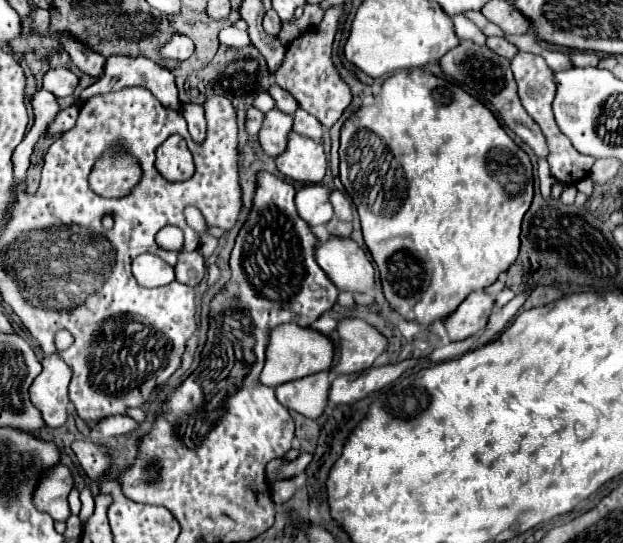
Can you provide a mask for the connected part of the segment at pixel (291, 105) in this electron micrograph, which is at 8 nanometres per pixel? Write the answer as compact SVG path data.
M272 83L267 92L275 99L275 103L277 103L277 109L281 109L283 113L289 113L289 115L293 115L297 109L299 109L299 103L295 101L295 97L289 93L289 91L285 91L285 89L281 89L276 83Z

